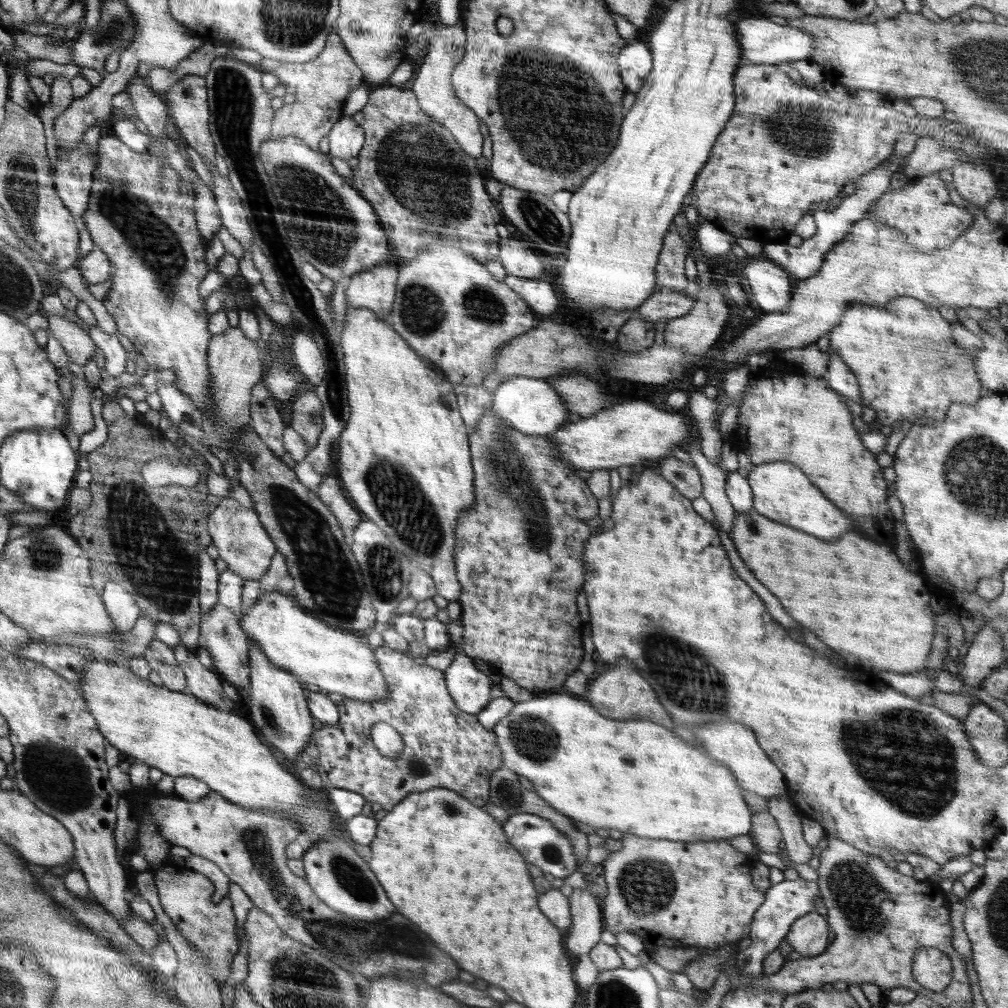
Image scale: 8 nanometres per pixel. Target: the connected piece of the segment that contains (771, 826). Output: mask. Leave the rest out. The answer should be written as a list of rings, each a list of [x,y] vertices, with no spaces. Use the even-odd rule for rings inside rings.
[[[768,812],[755,813],[751,818],[751,837],[762,852],[778,854],[783,849],[783,838],[776,819]]]

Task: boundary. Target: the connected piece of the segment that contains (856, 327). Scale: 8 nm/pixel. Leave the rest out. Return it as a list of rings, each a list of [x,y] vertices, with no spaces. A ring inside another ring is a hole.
[[[896,297],[884,307],[856,303],[843,311],[838,326],[828,337],[829,352],[838,353],[857,378],[861,406],[874,410],[875,418],[887,430],[898,427],[904,420],[912,425],[940,423],[946,418],[951,404],[963,402],[974,406],[986,393],[978,378],[973,355],[956,344],[950,322],[940,315],[937,308],[917,298]]]

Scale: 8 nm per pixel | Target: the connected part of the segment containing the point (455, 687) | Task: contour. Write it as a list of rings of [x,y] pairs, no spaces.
[[[463,651],[444,674],[448,692],[462,712],[477,715],[492,700],[493,678],[482,673]]]

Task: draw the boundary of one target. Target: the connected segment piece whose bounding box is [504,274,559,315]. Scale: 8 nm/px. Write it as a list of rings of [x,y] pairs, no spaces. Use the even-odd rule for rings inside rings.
[[[506,274],[504,282],[517,292],[535,313],[550,315],[558,310],[558,296],[548,281]]]

